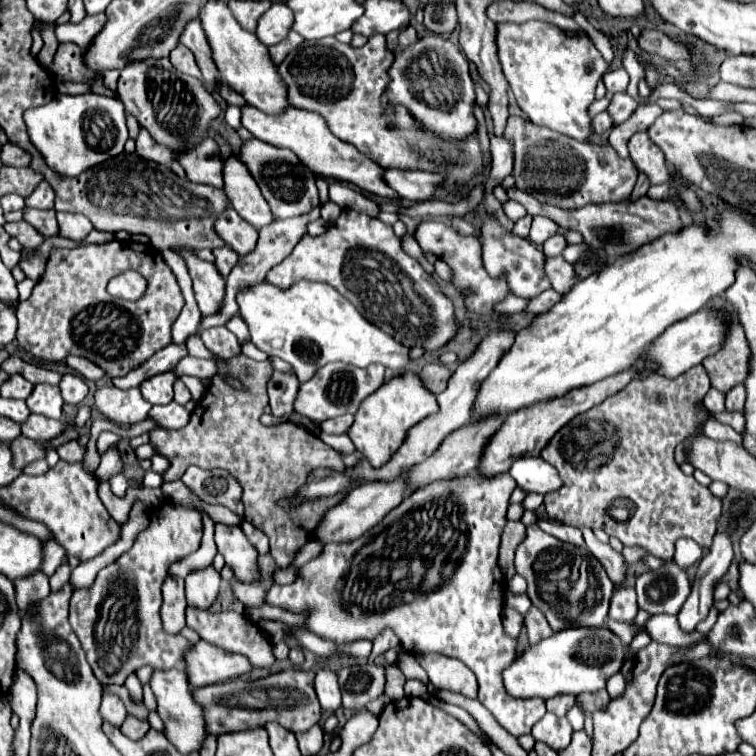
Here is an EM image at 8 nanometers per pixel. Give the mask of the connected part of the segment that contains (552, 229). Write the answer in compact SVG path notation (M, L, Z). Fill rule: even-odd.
M535 216L533 218L533 226L531 226L531 242L535 244L543 244L549 236L553 236L557 232L557 224L551 222L549 218L543 218L543 216Z

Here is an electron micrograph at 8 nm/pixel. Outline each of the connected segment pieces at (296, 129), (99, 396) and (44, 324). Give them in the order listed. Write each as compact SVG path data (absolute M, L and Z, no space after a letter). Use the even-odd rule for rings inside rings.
M245 104L241 108L241 122L243 126L259 140L279 146L279 148L287 148L293 154L297 154L297 158L301 162L305 162L315 174L323 174L329 180L341 180L341 182L351 182L355 186L359 186L361 190L367 190L371 194L377 196L397 196L381 178L383 170L381 166L375 166L375 162L371 162L369 158L363 158L363 154L359 154L359 150L355 150L355 146L347 144L347 142L339 142L331 130L327 128L325 120L315 114L315 112L307 112L307 110L297 110L287 106L289 110L283 110L283 114L263 114L261 110L255 110L251 104Z
M103 386L95 392L95 408L117 424L143 422L153 408L139 392L139 388L119 390L115 386Z
M113 240L75 250L53 248L43 278L31 298L17 308L17 340L37 358L59 362L71 354L83 356L103 368L109 378L119 378L171 342L171 326L183 306L175 274L153 246ZM127 270L135 270L147 280L147 290L137 302L113 298L107 292L109 280Z

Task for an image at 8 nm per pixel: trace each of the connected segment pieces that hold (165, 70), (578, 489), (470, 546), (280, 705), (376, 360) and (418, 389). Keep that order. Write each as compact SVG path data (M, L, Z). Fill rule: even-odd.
M167 56L159 60L147 58L143 62L129 62L121 70L117 92L127 114L133 114L157 142L169 144L173 150L197 144L205 136L211 120L215 120L215 116L221 112L221 106L215 102L203 82L187 74L179 74Z
M701 364L677 378L649 374L643 380L633 380L613 396L613 424L607 428L613 432L609 434L613 440L609 444L613 446L607 452L607 462L599 468L597 462L601 460L597 460L597 452L587 454L577 442L563 444L561 432L553 436L543 448L541 458L559 470L563 486L545 494L549 518L569 526L601 528L607 536L619 538L623 546L639 546L647 554L663 560L673 558L675 542L683 536L709 548L721 518L721 500L693 476L685 476L673 458L675 446L707 422L709 414L701 410L701 400L709 388L709 376ZM619 498L627 498L633 504L621 508L625 510L619 516L623 520L613 516L619 510L613 502Z
M471 470L463 476L457 476L457 478L451 478L451 480L435 480L435 482L429 482L427 486L415 490L409 498L405 498L395 510L391 510L373 530L369 530L367 534L363 534L361 538L357 540L351 540L351 542L333 542L331 546L325 546L325 550L321 552L319 558L307 562L301 572L299 572L299 578L289 584L289 586L279 586L275 584L269 592L267 592L267 604L271 606L281 606L281 608L287 608L287 610L293 610L293 612L303 612L303 610L309 610L311 616L309 616L309 622L307 622L307 628L325 638L325 640L331 640L335 644L345 644L345 642L355 642L355 640L373 640L383 628L393 628L395 634L399 636L401 644L405 646L405 650L409 654L423 654L423 652L437 652L437 654L445 654L449 658L457 658L461 662L465 662L465 666L469 666L477 678L477 684L479 684L479 702L495 716L495 720L513 736L521 736L521 734L529 734L531 728L535 726L535 722L539 722L539 718L543 718L545 714L545 700L541 698L533 698L533 700L515 700L511 696L507 696L507 692L503 690L503 680L501 680L501 672L503 668L507 668L515 656L517 656L517 650L515 650L515 640L513 638L507 638L505 632L503 632L503 624L501 624L501 612L503 612L503 574L497 566L497 552L499 552L499 542L501 542L501 532L503 532L503 526L505 526L505 512L507 512L507 506L509 506L509 496L511 492L515 490L515 480L511 478L509 472L503 472L503 474L497 474L497 476L483 476L479 470Z
M295 668L251 682L237 678L203 688L191 688L191 696L195 702L199 702L199 706L203 706L203 718L207 718L207 734L215 736L265 726L267 722L277 722L291 732L305 732L319 724L321 718L321 706L313 690L313 672Z
M263 282L239 294L237 304L241 318L249 326L251 342L267 356L277 356L291 364L299 382L305 382L319 366L329 362L345 362L357 368L383 364L395 374L405 372L411 362L407 346L395 342L389 334L365 320L357 308L329 284L299 282L289 290L277 290Z
M405 372L405 374L395 376L389 382L385 382L379 392L371 394L371 398L367 398L367 402L363 402L363 406L357 410L355 422L347 434L353 440L355 448L365 456L365 460L373 468L381 468L399 450L399 446L403 444L403 440L407 436L407 430L411 426L415 426L417 422L421 422L423 418L427 418L429 414L435 414L435 410L437 410L437 400L423 386L421 378L413 372Z

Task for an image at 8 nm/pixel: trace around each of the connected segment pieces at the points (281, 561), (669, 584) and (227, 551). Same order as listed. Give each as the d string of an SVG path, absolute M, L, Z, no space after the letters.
M243 354L231 358L231 360L219 360L217 362L221 374L229 374L239 378L247 390L239 392L233 390L231 386L227 386L223 382L221 376L213 378L213 384L207 388L205 396L199 400L199 404L195 406L195 410L191 412L191 418L187 422L187 426L179 428L179 430L167 430L167 428L155 428L149 432L149 444L155 448L155 452L163 458L169 460L169 468L163 472L163 480L165 482L173 482L179 480L185 472L187 466L199 466L199 468L223 468L229 474L233 474L233 478L241 484L243 488L243 504L245 504L245 520L249 520L253 526L257 526L259 530L263 530L269 536L269 544L271 544L271 556L275 558L279 568L289 568L295 554L309 542L313 540L311 534L315 534L315 526L319 526L319 518L323 518L323 514L335 506L335 502L341 502L349 492L343 494L335 494L331 498L317 498L315 502L303 502L303 506L299 506L299 510L283 510L283 506L279 506L279 498L287 498L287 494L295 494L295 490L299 490L299 486L303 486L303 482L307 482L307 474L311 474L311 470L317 468L327 468L327 470L345 470L345 464L341 460L341 456L329 448L321 438L313 436L311 432L295 426L293 422L283 422L277 426L263 426L259 422L263 408L267 406L267 382L273 374L273 368L269 362L255 362Z
M671 560L671 562L665 562L659 570L643 572L637 578L635 588L637 588L637 600L641 610L647 610L649 614L677 614L683 602L687 600L687 596L691 594L691 580L687 570L683 570L681 566L675 564L675 560Z
M215 526L215 544L219 554L223 554L225 564L233 570L237 582L259 582L259 564L257 550L245 538L243 530L237 526Z

